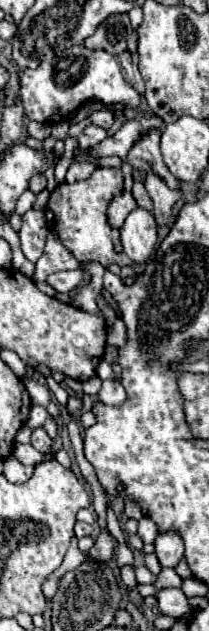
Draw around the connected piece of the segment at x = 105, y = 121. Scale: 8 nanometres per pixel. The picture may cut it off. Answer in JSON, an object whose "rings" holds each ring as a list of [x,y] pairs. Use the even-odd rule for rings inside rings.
{"rings":[[[96,111],[96,113],[92,113],[88,119],[90,119],[90,123],[92,123],[92,125],[98,125],[98,127],[108,129],[108,127],[112,127],[114,115],[112,115],[110,111]]]}

